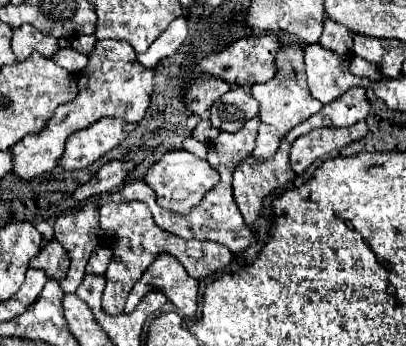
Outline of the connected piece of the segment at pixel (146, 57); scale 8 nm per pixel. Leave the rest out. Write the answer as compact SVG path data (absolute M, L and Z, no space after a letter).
M184 17L174 19L174 21L170 23L170 27L154 41L154 45L152 45L146 53L138 55L138 61L140 61L142 65L146 65L146 67L152 67L156 61L160 61L160 59L172 55L172 53L184 43L186 35L188 35L186 19L184 19Z

